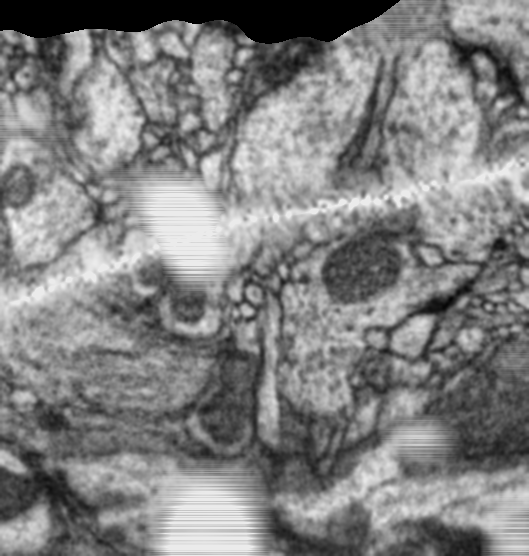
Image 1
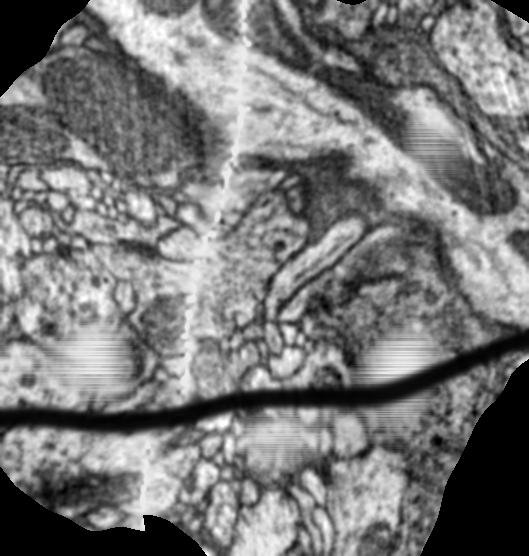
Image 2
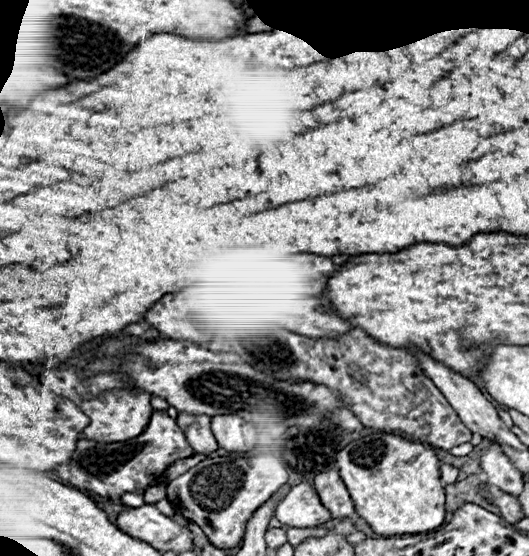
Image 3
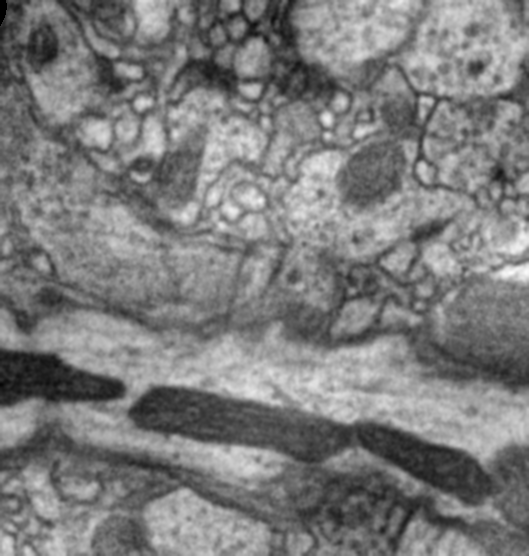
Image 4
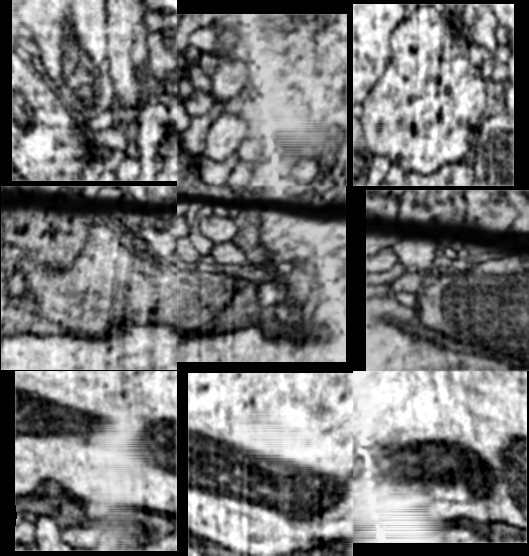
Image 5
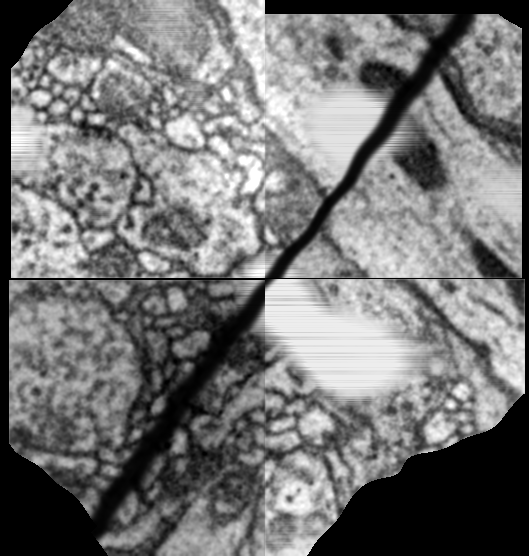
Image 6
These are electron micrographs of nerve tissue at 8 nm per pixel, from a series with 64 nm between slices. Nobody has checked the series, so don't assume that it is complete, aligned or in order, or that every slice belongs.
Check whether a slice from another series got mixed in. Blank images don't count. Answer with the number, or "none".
3

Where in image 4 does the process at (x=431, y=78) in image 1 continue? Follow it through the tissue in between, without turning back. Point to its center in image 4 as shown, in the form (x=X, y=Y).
(x=471, y=45)

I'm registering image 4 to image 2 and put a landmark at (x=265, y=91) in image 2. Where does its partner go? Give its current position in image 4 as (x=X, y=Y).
(x=379, y=399)

